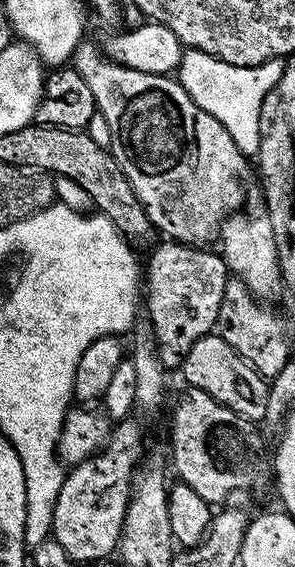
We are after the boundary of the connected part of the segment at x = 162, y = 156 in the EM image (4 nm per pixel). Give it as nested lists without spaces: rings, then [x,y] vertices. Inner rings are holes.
[[[81,40],[80,46],[73,51],[70,58],[71,68],[76,69],[78,75],[82,75],[82,79],[86,79],[86,84],[90,87],[90,91],[94,91],[96,108],[106,119],[112,157],[118,163],[120,170],[126,175],[126,179],[130,183],[134,195],[138,195],[138,199],[150,219],[153,230],[160,232],[161,229],[164,232],[163,236],[165,238],[181,241],[184,245],[211,246],[213,244],[211,241],[215,242],[219,238],[221,225],[233,213],[245,207],[246,190],[250,185],[250,182],[247,181],[248,165],[250,165],[249,158],[245,157],[242,151],[238,151],[238,143],[234,143],[234,139],[230,139],[230,131],[226,131],[226,127],[222,127],[222,123],[218,123],[218,119],[214,119],[214,115],[202,111],[202,107],[198,107],[198,103],[194,103],[194,99],[190,99],[190,95],[180,85],[179,80],[175,76],[134,71],[130,67],[120,65],[117,61],[112,61],[110,58],[105,57],[104,50],[100,48],[99,44],[95,40],[88,40]]]

